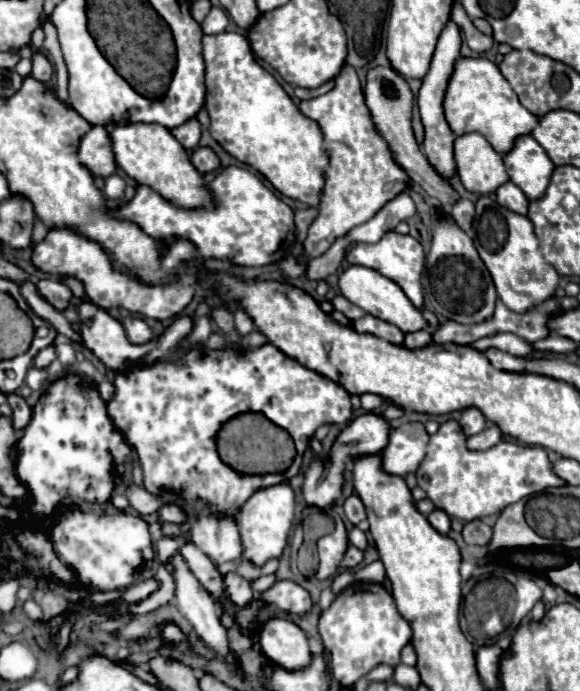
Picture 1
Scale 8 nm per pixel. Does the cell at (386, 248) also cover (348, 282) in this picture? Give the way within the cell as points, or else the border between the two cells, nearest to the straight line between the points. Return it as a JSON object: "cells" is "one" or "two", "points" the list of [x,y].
{"cells":"two","points":[[346,264],[367,266],[387,276],[390,280],[396,282],[402,288],[402,292],[410,299],[410,302],[418,310],[422,311]]}

